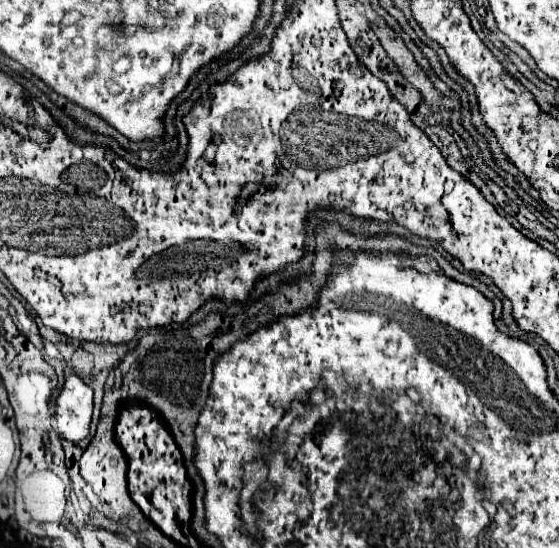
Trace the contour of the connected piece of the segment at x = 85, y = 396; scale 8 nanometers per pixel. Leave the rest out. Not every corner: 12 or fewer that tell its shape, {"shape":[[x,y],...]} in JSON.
{"shape":[[74,372],[56,396],[56,430],[88,436],[92,388]]}

